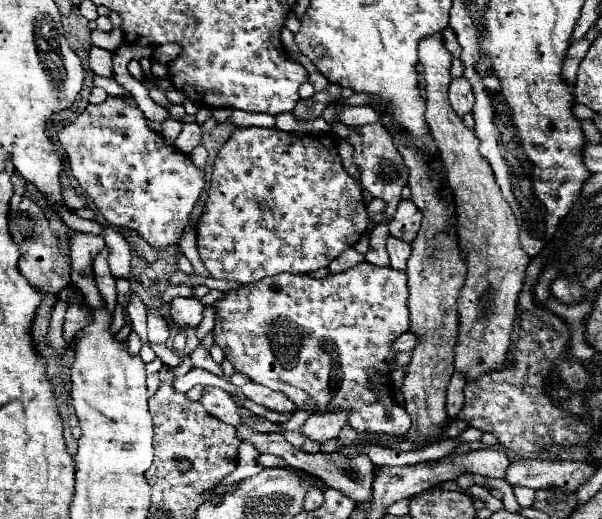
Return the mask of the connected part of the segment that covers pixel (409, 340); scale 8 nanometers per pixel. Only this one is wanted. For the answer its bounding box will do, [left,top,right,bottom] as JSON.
[397,330,419,352]

